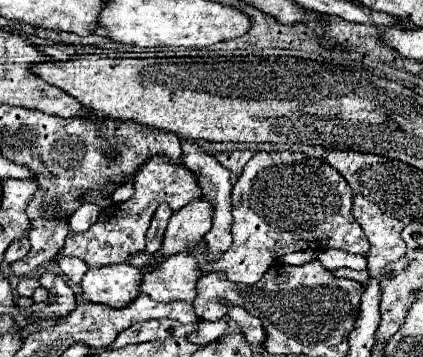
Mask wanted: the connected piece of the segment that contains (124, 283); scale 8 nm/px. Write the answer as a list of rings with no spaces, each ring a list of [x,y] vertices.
[[[131,264],[89,270],[81,282],[83,300],[105,304],[109,308],[125,308],[139,296],[139,280],[143,280],[143,270]]]

